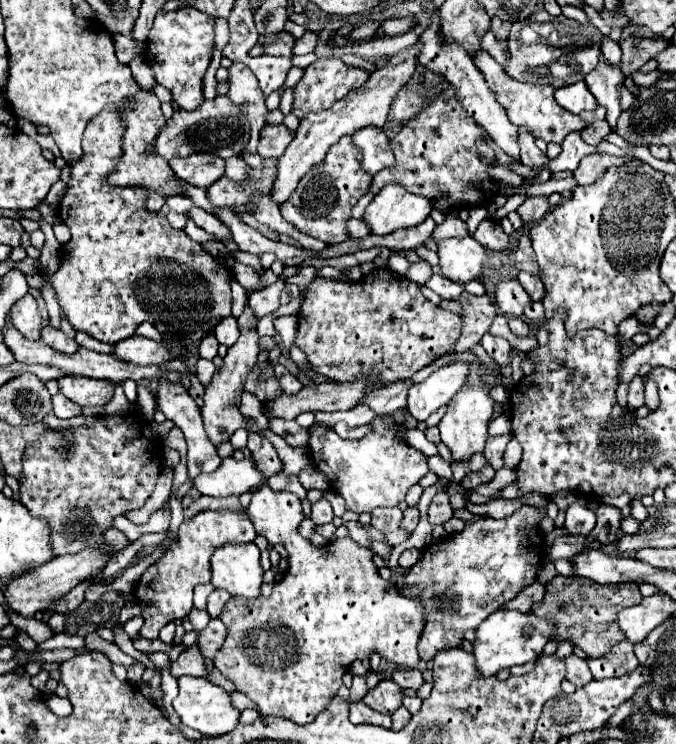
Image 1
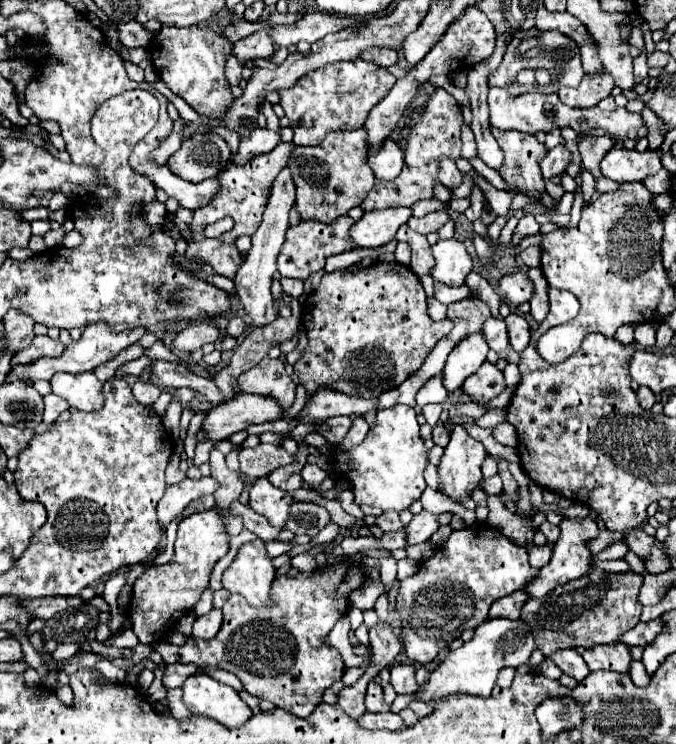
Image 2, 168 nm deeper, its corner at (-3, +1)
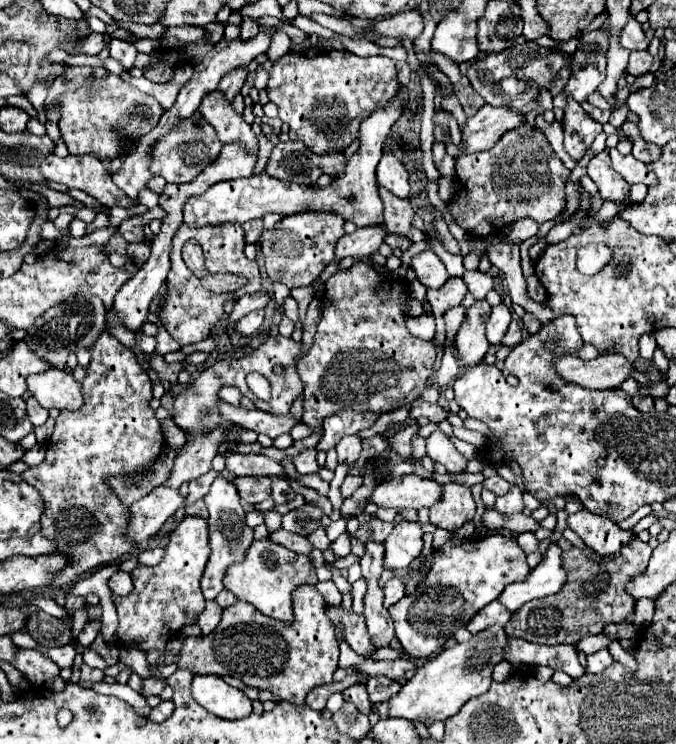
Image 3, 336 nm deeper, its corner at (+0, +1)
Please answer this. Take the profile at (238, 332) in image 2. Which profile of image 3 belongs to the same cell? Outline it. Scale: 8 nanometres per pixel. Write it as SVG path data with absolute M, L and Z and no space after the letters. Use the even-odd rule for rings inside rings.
M252 311L252 313L248 313L244 319L240 319L234 329L236 329L242 337L250 337L250 335L256 335L256 333L260 331L262 321L264 321L264 311Z

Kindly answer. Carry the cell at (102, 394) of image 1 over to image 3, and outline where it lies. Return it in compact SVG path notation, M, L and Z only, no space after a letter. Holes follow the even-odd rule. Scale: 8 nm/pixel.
M52 367L36 377L28 377L28 391L46 409L78 411L84 405L80 383L62 369Z

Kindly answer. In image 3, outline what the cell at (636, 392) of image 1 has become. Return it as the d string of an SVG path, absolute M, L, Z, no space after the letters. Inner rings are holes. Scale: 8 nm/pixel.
M634 395L634 397L632 397L632 403L634 403L634 407L636 407L638 411L642 411L642 413L648 413L648 411L654 409L654 399L652 399L652 397Z

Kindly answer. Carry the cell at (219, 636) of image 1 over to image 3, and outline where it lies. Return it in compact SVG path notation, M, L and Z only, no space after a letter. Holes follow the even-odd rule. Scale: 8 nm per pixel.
M206 601L206 609L198 615L198 627L202 629L202 635L212 633L222 617L222 607L216 601Z

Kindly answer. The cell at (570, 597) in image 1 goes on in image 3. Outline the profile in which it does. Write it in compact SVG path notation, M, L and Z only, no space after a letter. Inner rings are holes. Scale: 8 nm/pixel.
M638 537L632 539L632 545L624 547L618 555L612 555L602 565L592 563L588 555L578 547L564 551L564 569L568 573L564 587L556 595L532 599L524 607L514 611L510 623L504 627L506 633L510 637L540 645L576 645L582 637L602 633L610 623L624 623L626 617L634 613L634 597L626 593L626 585L636 575L644 573L650 555L652 547L648 543L642 543Z

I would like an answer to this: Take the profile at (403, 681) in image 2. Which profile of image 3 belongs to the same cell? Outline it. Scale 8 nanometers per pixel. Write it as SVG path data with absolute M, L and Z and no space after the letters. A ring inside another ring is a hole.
M376 675L376 677L368 677L368 695L370 695L370 701L372 703L382 703L382 701L388 701L392 699L398 691L400 691L400 683L394 681L394 679L388 679L388 677L382 677L382 675Z

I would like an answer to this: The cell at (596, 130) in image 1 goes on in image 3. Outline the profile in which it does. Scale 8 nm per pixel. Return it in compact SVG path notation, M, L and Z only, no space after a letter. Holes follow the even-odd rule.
M606 151L594 155L590 159L586 171L588 171L588 177L596 183L602 199L628 201L628 197L626 197L628 183L618 173L614 173L614 169L610 167L610 157Z

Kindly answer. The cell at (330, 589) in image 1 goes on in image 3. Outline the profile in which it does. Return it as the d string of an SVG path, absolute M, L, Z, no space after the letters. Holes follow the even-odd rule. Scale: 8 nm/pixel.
M300 585L292 591L294 621L284 623L262 615L252 605L236 601L224 609L220 625L208 637L186 637L176 665L196 675L232 675L248 687L266 689L280 701L304 705L308 691L332 683L338 667L338 639L328 617L328 605L314 585Z

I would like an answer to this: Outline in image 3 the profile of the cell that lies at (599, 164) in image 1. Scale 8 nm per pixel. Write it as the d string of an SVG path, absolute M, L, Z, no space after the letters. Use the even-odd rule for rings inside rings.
M610 149L610 157L612 157L612 169L618 171L624 177L624 181L644 185L656 183L656 175L648 169L646 163L634 159L634 155L622 155L618 149Z

